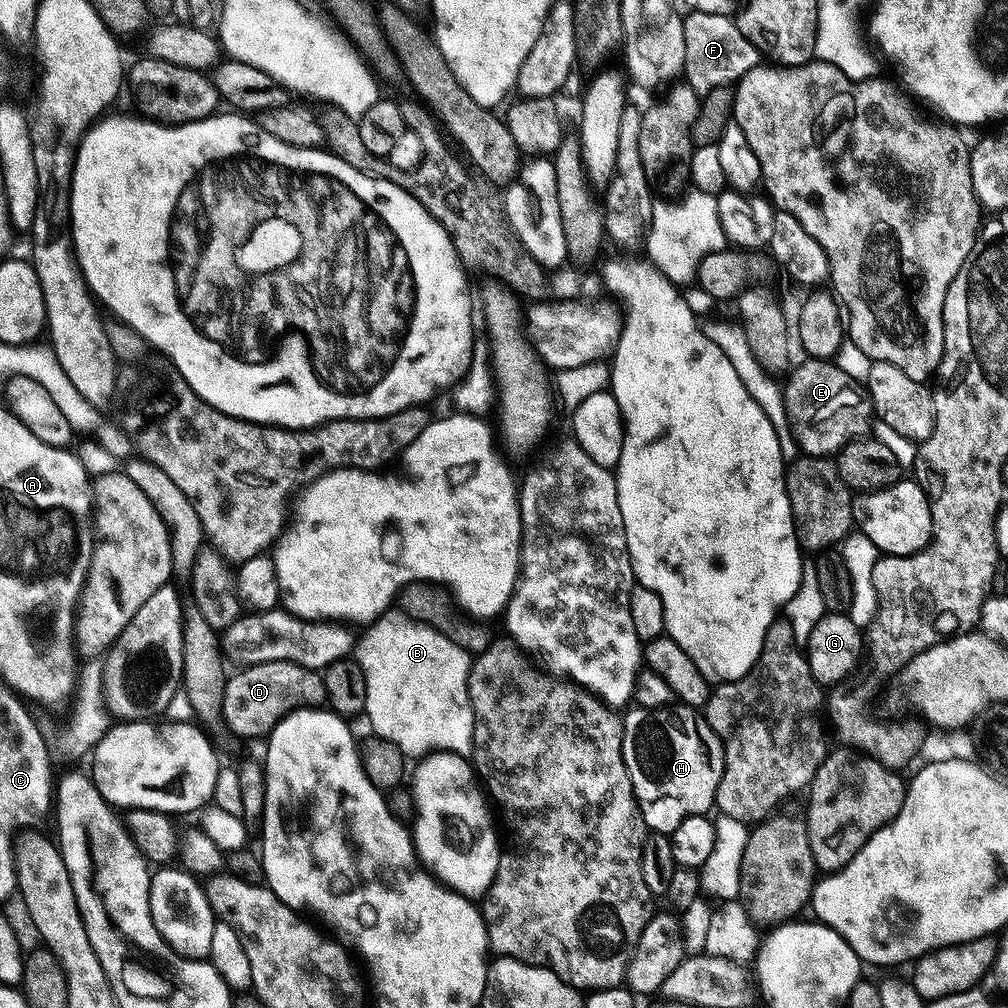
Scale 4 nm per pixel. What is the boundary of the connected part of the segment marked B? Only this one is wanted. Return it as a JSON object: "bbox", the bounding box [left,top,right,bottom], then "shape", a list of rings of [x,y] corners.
{"bbox":[354,610,476,758],"shape":[[[403,610],[384,612],[361,632],[364,633],[354,644],[354,659],[366,678],[364,710],[366,720],[372,723],[371,731],[397,744],[408,758],[423,758],[435,751],[455,752],[457,756],[467,757],[472,751],[472,727],[476,721],[468,700],[469,653],[438,629],[408,616]]]}

